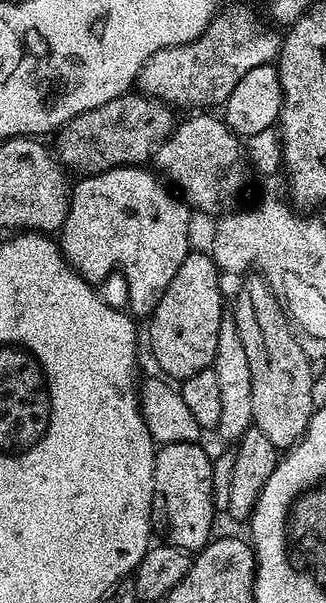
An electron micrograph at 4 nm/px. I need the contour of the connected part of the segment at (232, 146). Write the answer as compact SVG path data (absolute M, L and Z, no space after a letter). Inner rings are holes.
M191 114L188 120L180 119L171 137L155 149L153 164L196 213L226 214L240 203L239 191L247 180L249 168L245 163L245 148L240 137L218 115L207 115L211 114Z

